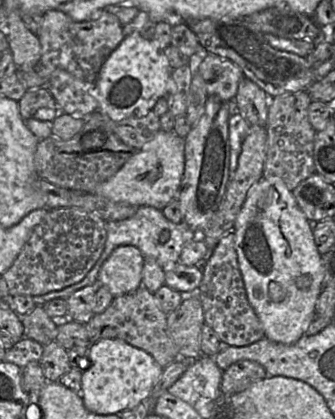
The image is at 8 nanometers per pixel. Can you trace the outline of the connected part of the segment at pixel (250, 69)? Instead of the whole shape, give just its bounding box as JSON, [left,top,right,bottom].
[185,18,315,107]

